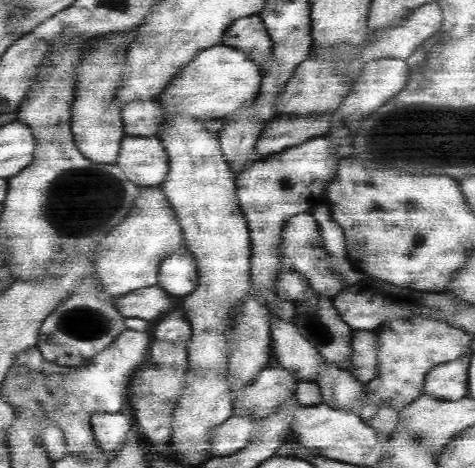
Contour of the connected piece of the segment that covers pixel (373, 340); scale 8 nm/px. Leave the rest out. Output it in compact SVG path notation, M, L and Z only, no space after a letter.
M354 330L352 332L352 364L350 370L354 372L354 376L368 384L372 382L378 374L380 374L380 364L378 364L378 354L380 354L380 340L378 334L372 334L372 330Z

